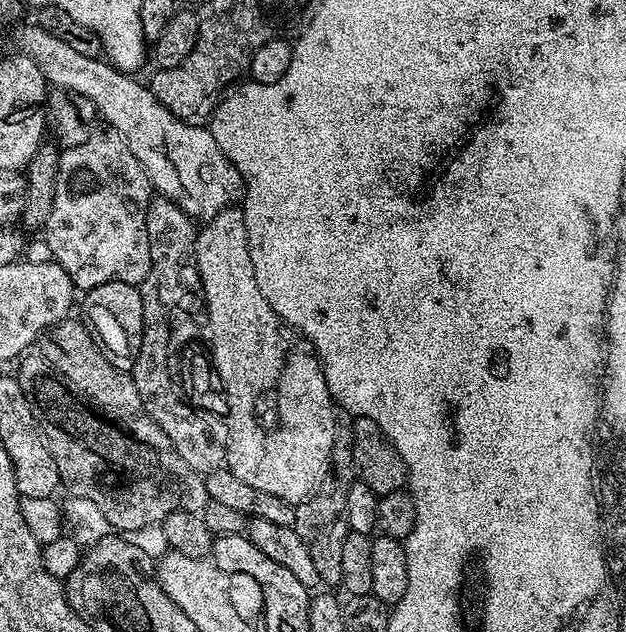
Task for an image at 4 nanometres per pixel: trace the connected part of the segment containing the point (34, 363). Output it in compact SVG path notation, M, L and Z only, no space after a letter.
M23 354L17 360L19 363L16 378L20 389L24 389L24 397L28 397L32 417L36 417L42 436L46 438L48 449L56 461L61 486L67 487L69 494L94 502L105 515L109 526L122 533L131 533L142 526L161 524L173 511L201 513L206 508L205 478L199 472L193 471L184 461L184 457L180 457L180 453L176 453L160 425L151 422L145 424L147 444L142 447L140 442L130 439L124 433L118 424L121 422L99 413L93 406L80 403L75 392L71 391L61 378L55 377L45 366L38 367L40 359L37 354L30 354Z

